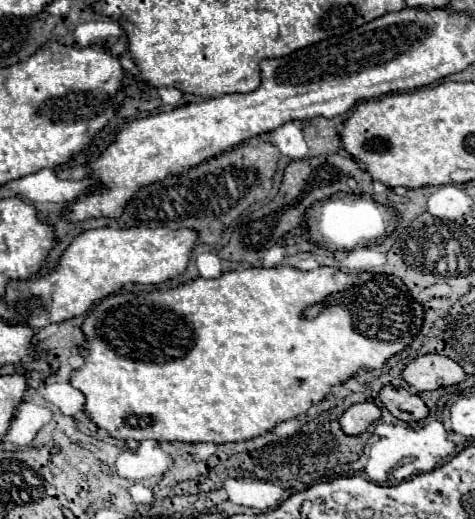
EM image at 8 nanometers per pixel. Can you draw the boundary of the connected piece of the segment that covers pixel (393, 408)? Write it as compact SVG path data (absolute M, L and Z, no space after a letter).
M386 385L382 391L380 391L380 401L384 403L384 407L394 415L398 417L400 421L406 421L406 423L414 423L414 421L420 421L424 417L428 417L428 407L426 403L406 391L406 389L398 389L398 387L392 387L392 385Z

